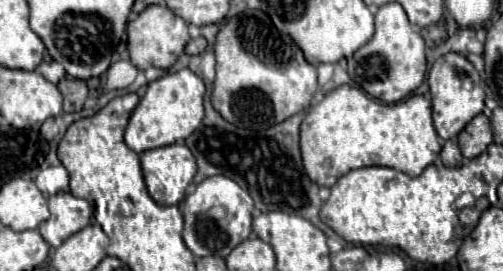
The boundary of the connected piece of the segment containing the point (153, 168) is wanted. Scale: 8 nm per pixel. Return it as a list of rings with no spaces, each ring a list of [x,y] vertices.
[[[167,145],[141,155],[141,169],[149,195],[159,205],[177,205],[197,173],[197,163],[187,145]]]

